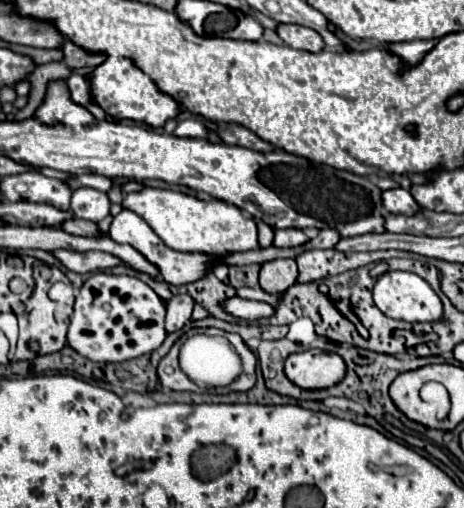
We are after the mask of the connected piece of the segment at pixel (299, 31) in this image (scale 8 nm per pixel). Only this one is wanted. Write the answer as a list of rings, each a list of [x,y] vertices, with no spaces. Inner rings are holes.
[[[280,24],[278,26],[278,34],[288,46],[292,46],[296,50],[306,50],[306,52],[324,50],[322,36],[312,28],[298,26],[298,24]]]

